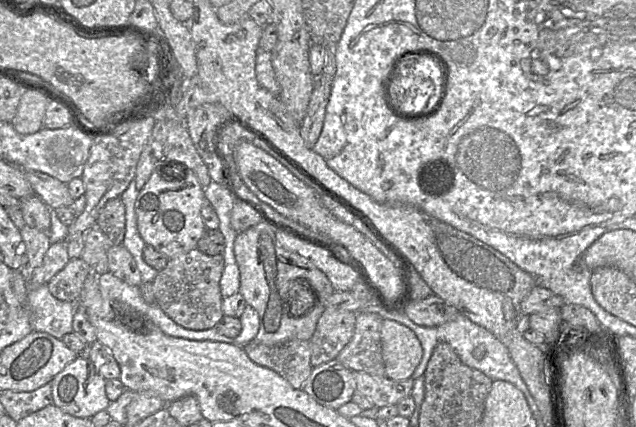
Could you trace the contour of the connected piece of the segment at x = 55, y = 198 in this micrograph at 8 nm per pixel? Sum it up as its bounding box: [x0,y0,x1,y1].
[24,170,75,208]

